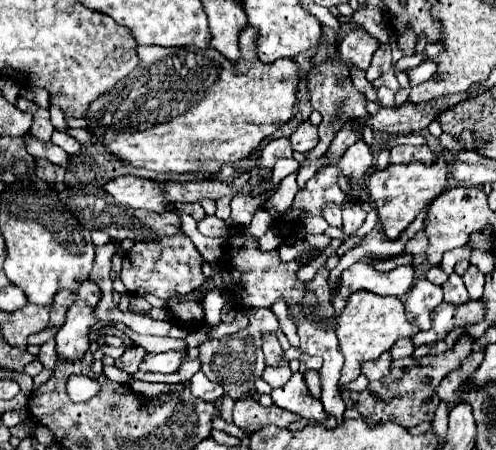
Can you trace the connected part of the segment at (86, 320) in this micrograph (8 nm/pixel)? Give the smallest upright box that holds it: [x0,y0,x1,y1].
[57,301,97,361]

